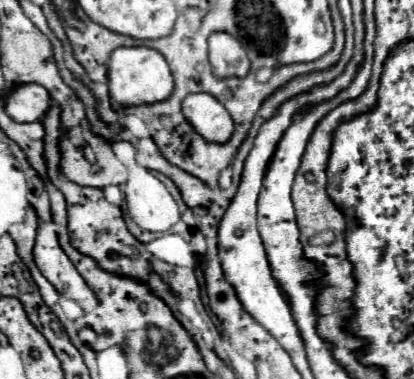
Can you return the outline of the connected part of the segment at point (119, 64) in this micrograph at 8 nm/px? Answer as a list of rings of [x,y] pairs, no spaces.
[[[118,47],[108,61],[108,87],[112,97],[112,107],[124,109],[136,103],[156,103],[170,97],[174,89],[174,79],[170,67],[160,51],[150,47]]]

